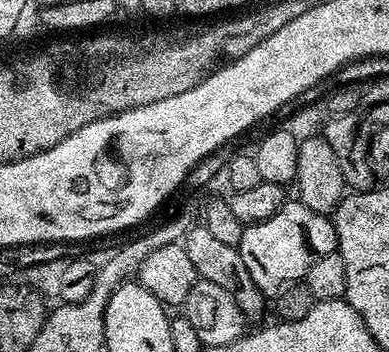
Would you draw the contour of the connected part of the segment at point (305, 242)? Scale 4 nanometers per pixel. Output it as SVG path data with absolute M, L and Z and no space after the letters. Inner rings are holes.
M289 200L270 220L245 225L238 249L254 284L264 295L274 296L286 284L304 279L322 256L337 253L336 227L329 215L314 212L298 200Z

